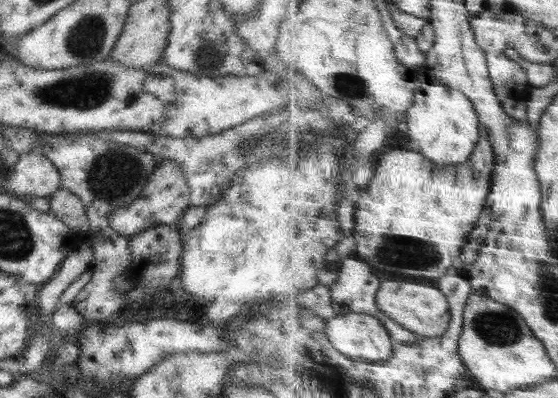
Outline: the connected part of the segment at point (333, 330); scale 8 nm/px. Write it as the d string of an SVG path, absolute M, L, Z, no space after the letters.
M330 312L326 331L335 348L353 359L382 362L393 358L397 349L384 321L365 312Z

